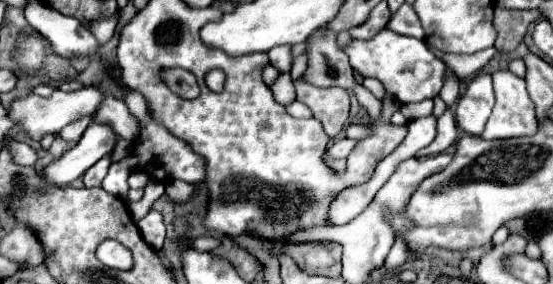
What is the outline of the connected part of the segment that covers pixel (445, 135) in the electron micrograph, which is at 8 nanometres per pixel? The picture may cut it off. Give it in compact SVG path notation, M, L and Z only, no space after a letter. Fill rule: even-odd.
M447 107L445 113L439 117L437 121L437 137L431 145L427 145L425 149L421 149L417 155L423 157L423 155L437 155L437 153L443 153L447 151L455 141L457 141L457 125L455 125L455 117L451 113L451 109Z

